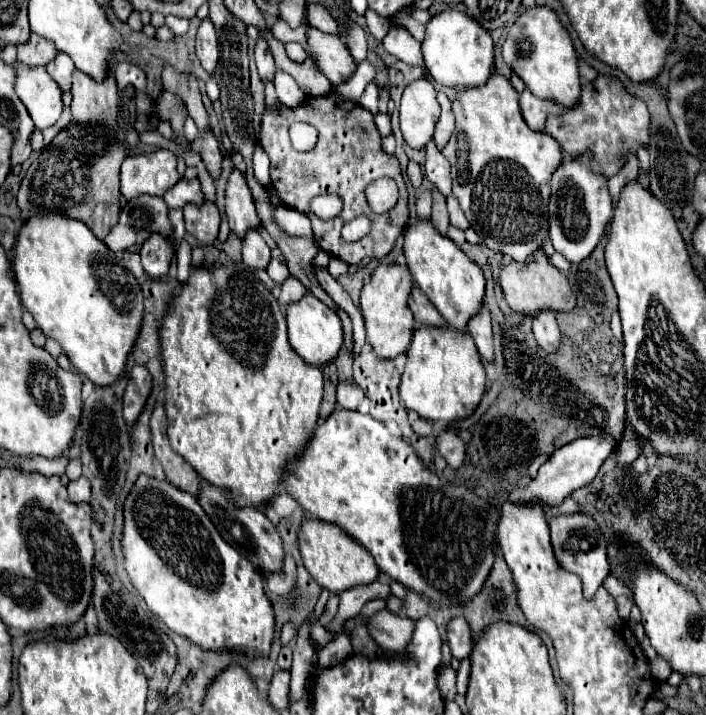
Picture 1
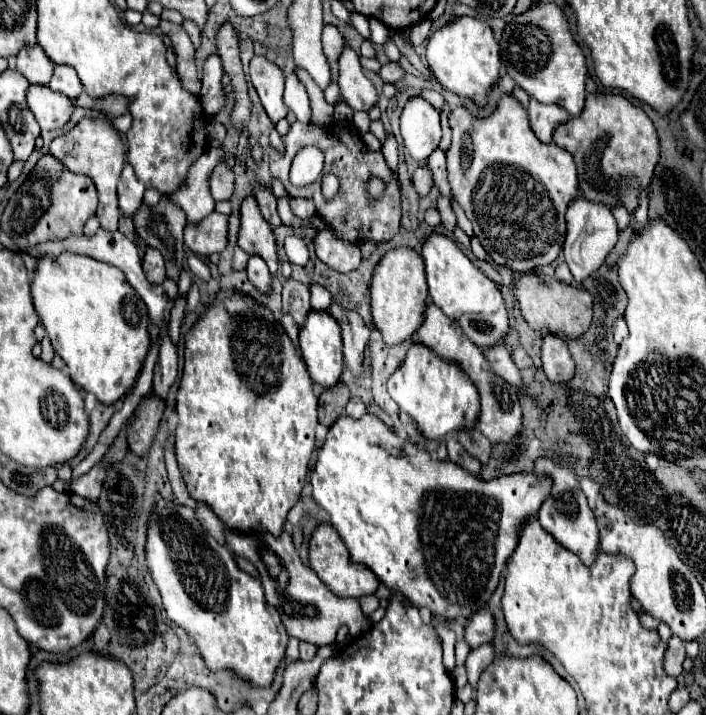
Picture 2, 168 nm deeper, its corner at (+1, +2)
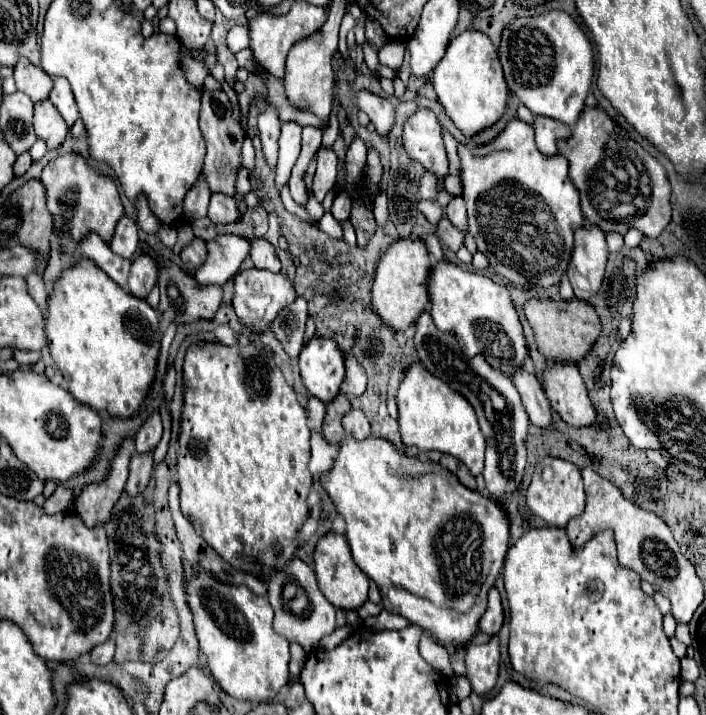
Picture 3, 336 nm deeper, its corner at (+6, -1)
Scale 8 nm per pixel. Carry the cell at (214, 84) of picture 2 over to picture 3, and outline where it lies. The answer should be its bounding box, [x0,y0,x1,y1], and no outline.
[199,88,245,196]

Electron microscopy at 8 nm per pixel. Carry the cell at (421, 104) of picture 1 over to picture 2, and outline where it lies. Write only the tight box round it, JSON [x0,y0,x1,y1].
[402,97,440,161]

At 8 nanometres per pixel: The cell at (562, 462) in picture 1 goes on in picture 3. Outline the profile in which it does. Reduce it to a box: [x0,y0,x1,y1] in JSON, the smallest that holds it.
[321,434,511,646]

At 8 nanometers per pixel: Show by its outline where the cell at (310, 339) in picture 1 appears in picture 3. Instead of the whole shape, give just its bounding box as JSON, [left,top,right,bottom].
[299,338,345,402]

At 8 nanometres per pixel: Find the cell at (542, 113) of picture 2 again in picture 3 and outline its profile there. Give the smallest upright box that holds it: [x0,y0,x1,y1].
[533,116,573,156]

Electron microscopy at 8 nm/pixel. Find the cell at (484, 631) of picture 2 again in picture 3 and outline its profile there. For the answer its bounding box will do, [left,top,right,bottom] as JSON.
[479,588,503,636]

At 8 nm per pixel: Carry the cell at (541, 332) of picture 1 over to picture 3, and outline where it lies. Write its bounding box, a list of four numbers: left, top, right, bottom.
[543,364,595,426]

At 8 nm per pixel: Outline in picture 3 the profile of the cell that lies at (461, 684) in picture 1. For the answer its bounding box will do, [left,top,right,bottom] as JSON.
[465,636,499,696]

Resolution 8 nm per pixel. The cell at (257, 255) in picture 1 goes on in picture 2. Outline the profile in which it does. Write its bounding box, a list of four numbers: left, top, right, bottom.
[246,257,272,295]

